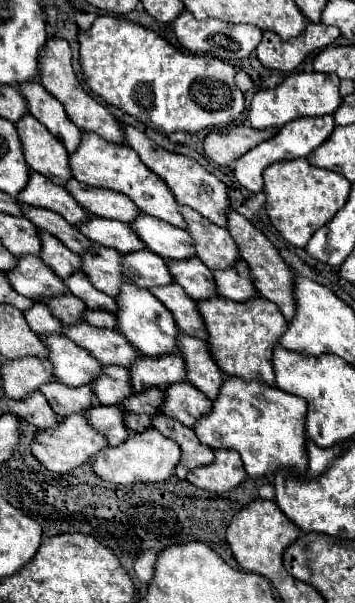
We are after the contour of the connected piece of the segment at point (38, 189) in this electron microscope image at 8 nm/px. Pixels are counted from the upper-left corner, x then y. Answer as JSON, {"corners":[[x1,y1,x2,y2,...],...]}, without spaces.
{"corners":[[30,171,30,179,24,191,16,197,20,203,32,205,32,207,44,207,50,211,60,213,68,223,76,225,80,221,86,221,86,211,76,203,76,199,60,185,52,183,44,175]]}

